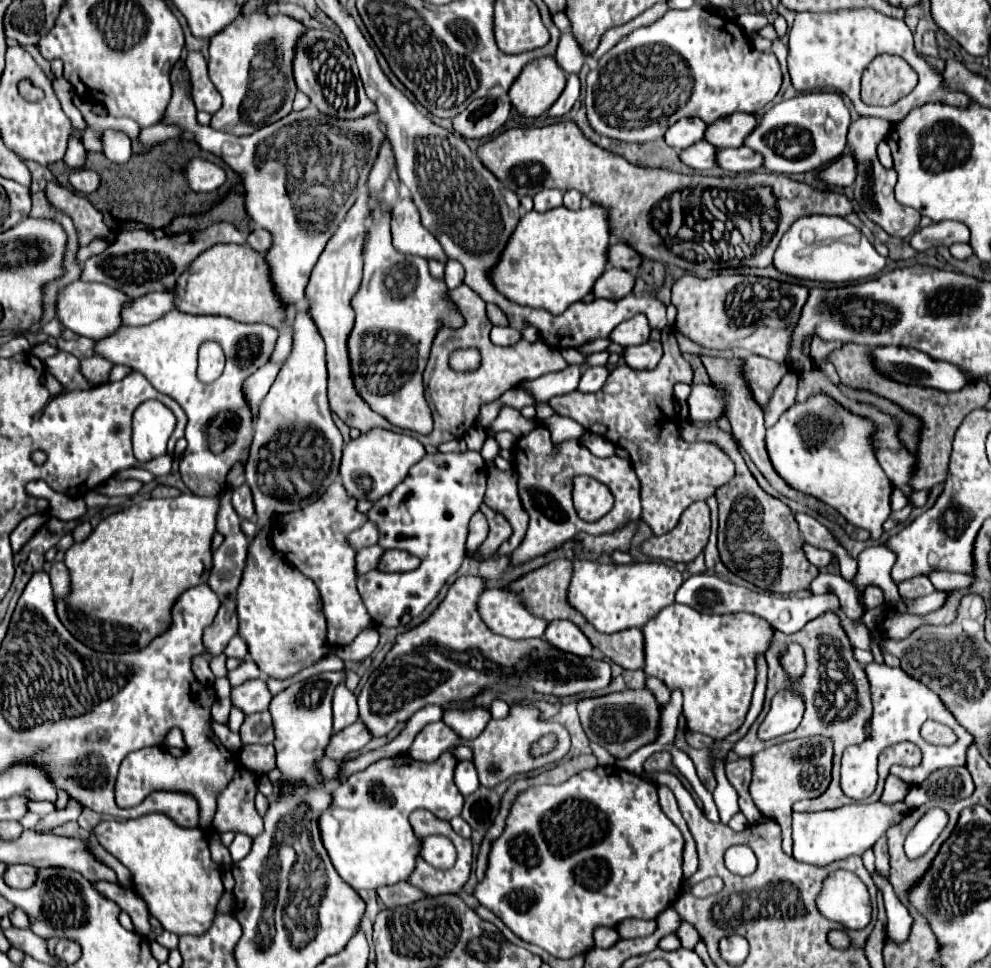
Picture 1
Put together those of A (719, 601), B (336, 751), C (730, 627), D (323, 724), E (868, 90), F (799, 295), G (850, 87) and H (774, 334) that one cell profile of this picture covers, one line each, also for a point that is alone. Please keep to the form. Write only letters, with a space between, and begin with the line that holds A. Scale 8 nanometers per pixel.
A
B
C
D
E
F H
G

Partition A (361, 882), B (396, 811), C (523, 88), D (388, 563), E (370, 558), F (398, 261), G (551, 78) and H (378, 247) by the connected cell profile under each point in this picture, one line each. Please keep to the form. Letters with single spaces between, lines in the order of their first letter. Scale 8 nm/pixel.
A B
C G
D
E
F H

